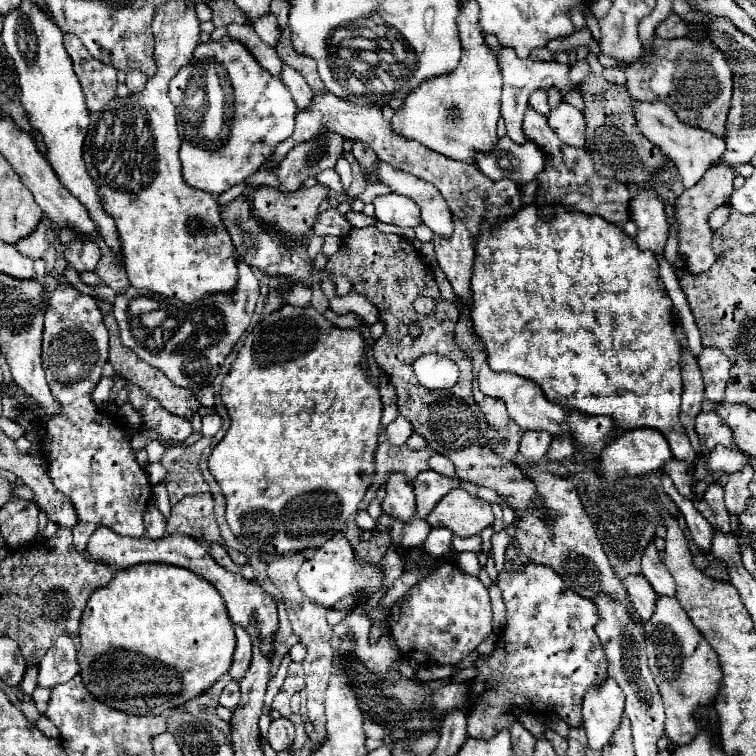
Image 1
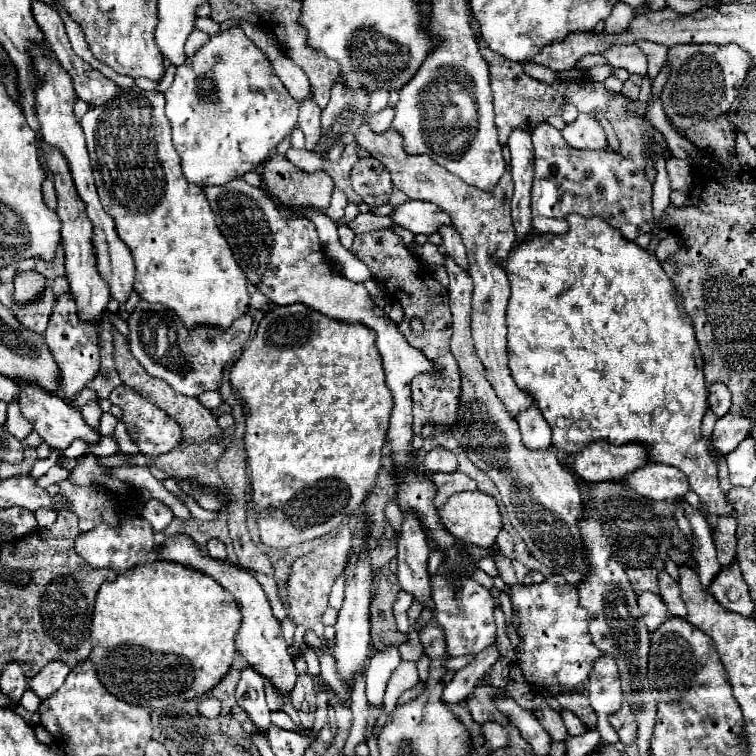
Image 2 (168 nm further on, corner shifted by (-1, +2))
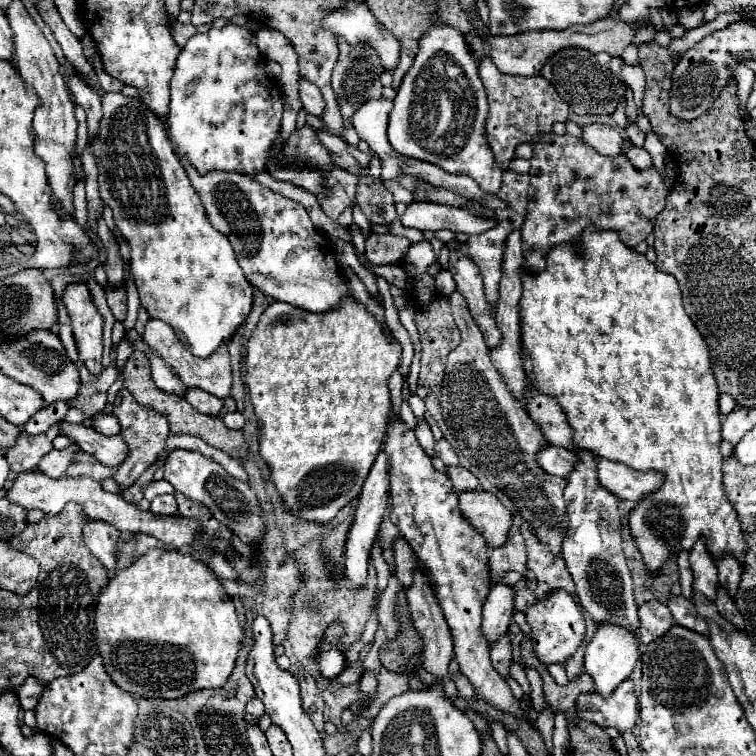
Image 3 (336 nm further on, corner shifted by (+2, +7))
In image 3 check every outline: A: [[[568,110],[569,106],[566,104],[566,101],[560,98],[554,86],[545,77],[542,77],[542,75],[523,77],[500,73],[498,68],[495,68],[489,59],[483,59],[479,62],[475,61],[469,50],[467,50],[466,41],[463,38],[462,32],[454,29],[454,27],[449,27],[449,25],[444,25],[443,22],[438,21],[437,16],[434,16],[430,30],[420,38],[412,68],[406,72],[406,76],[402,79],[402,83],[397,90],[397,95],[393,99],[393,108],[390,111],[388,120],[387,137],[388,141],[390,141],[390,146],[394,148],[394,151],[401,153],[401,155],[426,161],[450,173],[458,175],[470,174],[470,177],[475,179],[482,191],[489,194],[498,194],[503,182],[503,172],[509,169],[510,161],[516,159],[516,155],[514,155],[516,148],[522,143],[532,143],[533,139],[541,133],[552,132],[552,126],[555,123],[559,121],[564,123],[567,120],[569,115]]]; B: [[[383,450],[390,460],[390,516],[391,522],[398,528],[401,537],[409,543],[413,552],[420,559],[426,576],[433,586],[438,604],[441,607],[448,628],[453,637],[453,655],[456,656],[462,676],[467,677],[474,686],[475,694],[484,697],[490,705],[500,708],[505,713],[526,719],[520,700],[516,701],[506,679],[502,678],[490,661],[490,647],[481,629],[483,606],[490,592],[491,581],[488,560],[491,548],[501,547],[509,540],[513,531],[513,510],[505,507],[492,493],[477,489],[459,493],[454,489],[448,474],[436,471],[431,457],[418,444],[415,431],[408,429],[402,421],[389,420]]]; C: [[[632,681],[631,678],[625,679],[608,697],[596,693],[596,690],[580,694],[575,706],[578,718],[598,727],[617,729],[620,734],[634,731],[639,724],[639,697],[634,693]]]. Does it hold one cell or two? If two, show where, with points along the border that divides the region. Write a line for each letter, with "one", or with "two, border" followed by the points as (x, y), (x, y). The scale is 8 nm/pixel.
A: two, border (477, 62), (477, 73), (485, 91), (488, 107), (484, 135), (493, 159), (502, 172)
B: two, border (459, 493), (458, 505), (461, 513), (490, 548)
C: one

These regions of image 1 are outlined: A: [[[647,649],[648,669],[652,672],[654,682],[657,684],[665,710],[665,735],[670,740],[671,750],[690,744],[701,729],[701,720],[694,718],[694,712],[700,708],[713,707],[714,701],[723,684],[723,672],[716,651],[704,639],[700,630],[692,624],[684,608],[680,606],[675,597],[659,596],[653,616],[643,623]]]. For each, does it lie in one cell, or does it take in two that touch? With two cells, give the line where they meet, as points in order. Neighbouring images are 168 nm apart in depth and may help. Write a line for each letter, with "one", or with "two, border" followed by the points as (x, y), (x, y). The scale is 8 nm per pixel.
A: one

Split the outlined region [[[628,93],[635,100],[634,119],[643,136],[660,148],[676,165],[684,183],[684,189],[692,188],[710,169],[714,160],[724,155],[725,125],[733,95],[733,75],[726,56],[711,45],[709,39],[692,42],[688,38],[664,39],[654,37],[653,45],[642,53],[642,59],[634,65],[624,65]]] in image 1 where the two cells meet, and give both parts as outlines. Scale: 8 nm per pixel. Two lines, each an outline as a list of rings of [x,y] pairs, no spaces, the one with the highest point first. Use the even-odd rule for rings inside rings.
[[[654,37],[653,45],[642,53],[642,59],[634,65],[624,65],[628,93],[634,100],[664,102],[676,113],[682,124],[708,130],[711,134],[723,137],[733,95],[733,75],[726,56],[711,45],[709,39],[692,42],[688,38],[664,39]]]
[[[635,100],[633,105],[634,119],[643,136],[660,148],[662,153],[676,165],[684,183],[684,189],[692,188],[710,169],[714,160],[724,155],[726,143],[724,137],[716,136],[687,124],[682,124],[672,108],[664,102]]]

